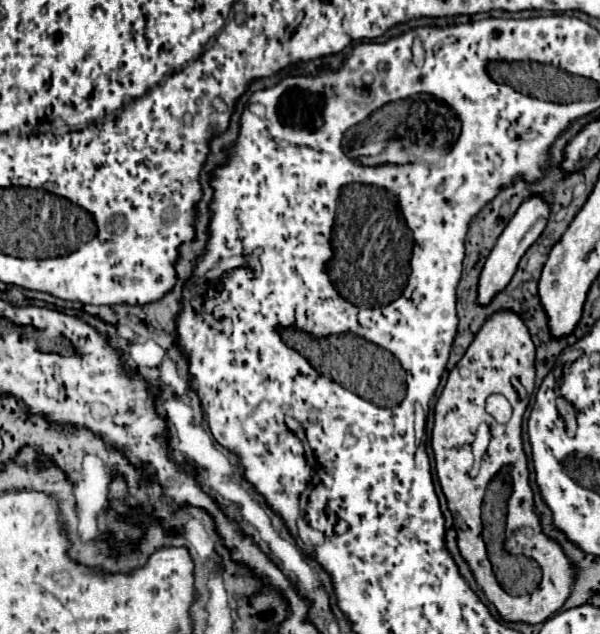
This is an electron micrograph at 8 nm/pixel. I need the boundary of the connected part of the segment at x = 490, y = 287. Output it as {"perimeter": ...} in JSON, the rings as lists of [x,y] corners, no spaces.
{"perimeter":[[[533,195],[533,197],[529,197],[527,201],[521,203],[521,207],[513,215],[513,219],[505,225],[505,231],[501,233],[497,245],[493,247],[493,251],[491,251],[485,267],[483,267],[483,273],[481,273],[481,279],[479,279],[479,297],[477,297],[479,303],[487,305],[495,297],[495,293],[499,293],[507,287],[507,283],[511,281],[511,277],[517,269],[519,259],[539,239],[539,235],[543,233],[543,229],[547,225],[547,219],[549,219],[549,205],[543,201],[543,197]]]}

